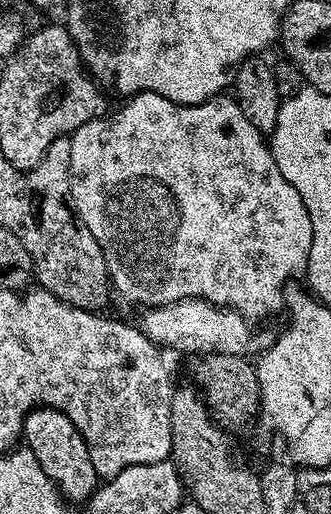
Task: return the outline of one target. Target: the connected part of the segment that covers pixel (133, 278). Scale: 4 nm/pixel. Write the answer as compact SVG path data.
M136 93L123 105L126 106L114 114L111 112L94 121L85 121L69 136L72 143L70 204L84 227L96 235L96 243L100 243L100 251L104 251L104 259L108 263L111 286L117 292L119 289L128 300L135 301L138 307L200 299L219 305L221 309L235 309L247 319L270 317L277 309L281 310L286 286L297 278L294 277L297 273L299 276L305 270L308 263L308 255L312 251L312 219L296 187L280 175L280 167L276 167L276 159L264 134L248 123L237 100L230 95L219 95L199 105L181 105L172 103L172 99L164 99L164 95L159 93Z

